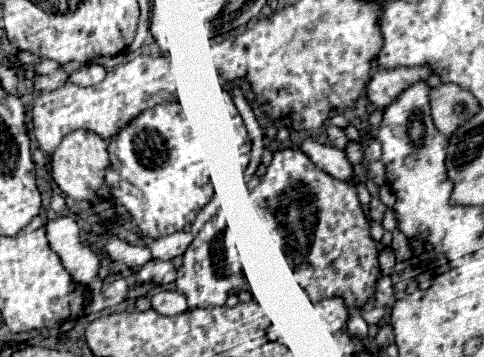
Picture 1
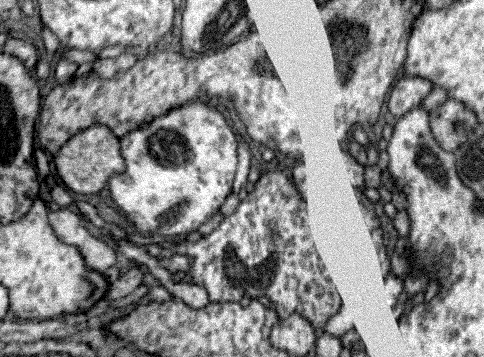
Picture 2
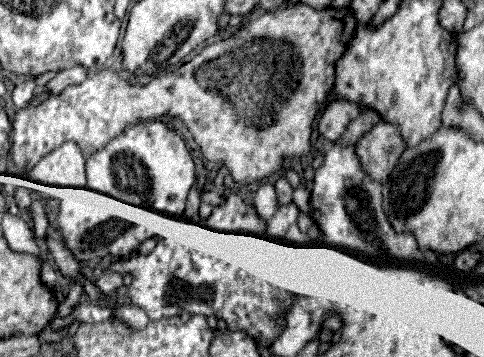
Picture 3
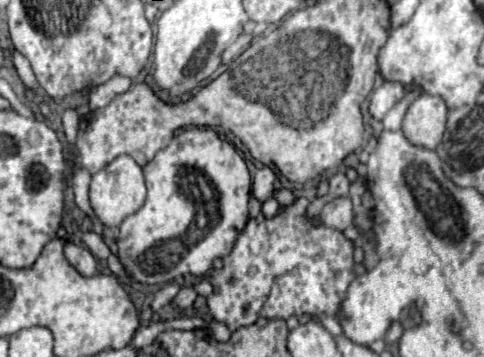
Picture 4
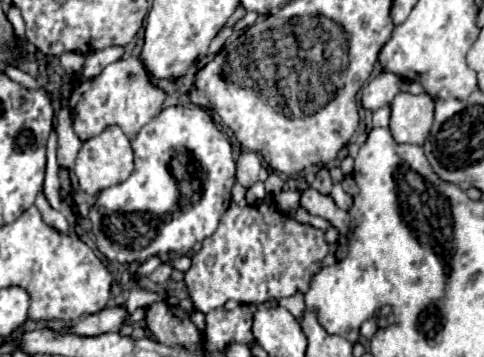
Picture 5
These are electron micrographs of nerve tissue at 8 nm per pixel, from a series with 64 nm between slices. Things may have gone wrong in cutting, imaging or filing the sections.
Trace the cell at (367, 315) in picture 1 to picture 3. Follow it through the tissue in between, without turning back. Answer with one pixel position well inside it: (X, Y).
(305, 356)

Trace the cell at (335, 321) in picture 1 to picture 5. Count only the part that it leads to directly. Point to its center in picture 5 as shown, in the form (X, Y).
(280, 333)

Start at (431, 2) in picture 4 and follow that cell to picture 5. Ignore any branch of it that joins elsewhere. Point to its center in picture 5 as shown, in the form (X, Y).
(431, 47)

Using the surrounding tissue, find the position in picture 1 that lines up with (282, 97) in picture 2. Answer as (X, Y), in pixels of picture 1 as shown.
(290, 83)

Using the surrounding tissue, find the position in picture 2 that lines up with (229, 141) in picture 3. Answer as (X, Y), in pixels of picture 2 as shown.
(273, 127)

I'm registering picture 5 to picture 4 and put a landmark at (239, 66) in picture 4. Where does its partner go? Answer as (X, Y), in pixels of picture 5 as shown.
(234, 45)

